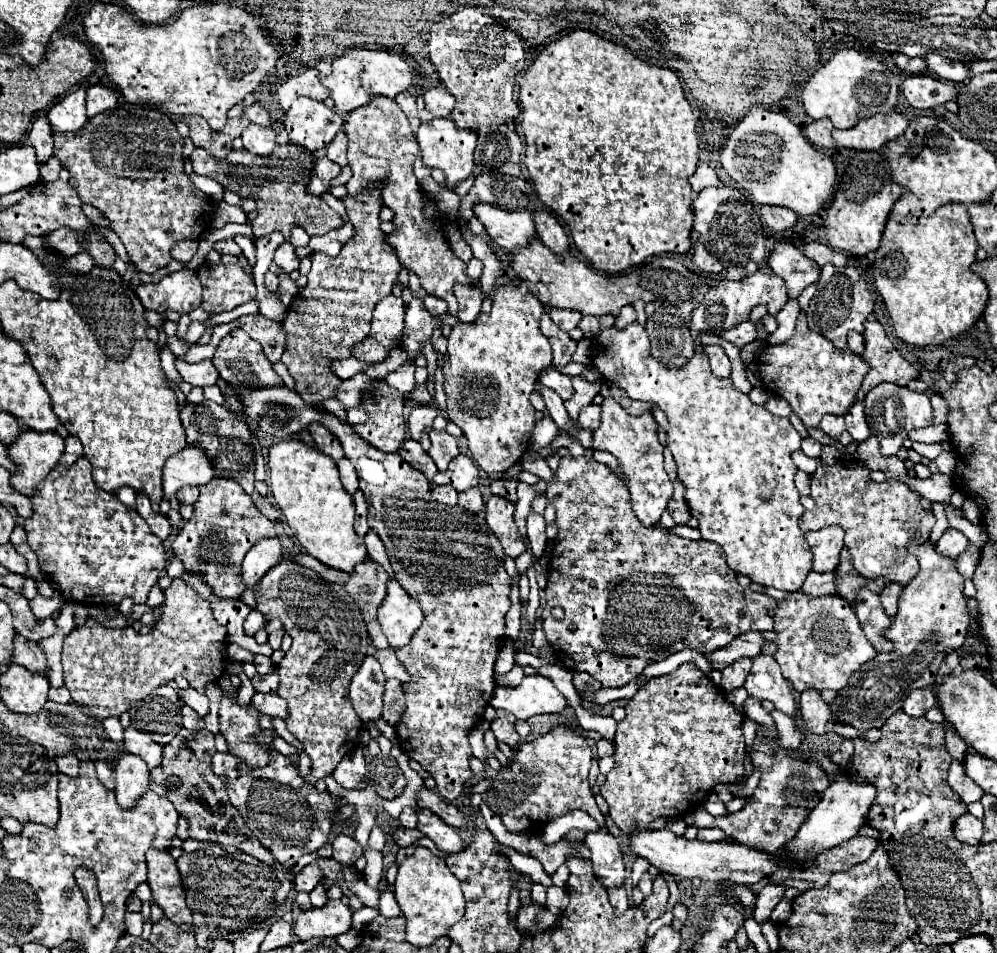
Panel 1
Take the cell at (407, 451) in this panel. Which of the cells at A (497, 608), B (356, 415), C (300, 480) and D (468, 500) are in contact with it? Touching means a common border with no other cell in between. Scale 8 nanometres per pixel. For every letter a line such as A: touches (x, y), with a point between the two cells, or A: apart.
A: touches (414, 467)
B: apart
C: apart
D: apart

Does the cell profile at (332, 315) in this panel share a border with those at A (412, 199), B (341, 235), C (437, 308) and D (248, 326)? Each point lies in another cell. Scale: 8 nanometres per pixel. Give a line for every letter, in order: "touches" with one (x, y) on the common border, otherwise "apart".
A: touches (369, 190)
B: touches (341, 246)
C: apart
D: touches (285, 340)

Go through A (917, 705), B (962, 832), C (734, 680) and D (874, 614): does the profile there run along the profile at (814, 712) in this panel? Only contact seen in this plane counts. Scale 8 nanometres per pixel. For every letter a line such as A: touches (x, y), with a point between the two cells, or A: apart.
A: apart
B: apart
C: apart
D: apart

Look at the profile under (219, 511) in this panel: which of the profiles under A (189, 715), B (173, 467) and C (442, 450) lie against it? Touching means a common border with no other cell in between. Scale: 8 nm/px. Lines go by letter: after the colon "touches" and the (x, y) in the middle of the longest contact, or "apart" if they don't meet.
A: apart
B: touches (207, 482)
C: apart

